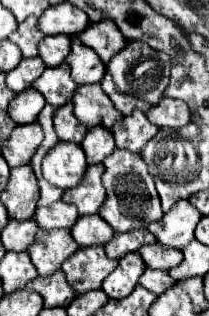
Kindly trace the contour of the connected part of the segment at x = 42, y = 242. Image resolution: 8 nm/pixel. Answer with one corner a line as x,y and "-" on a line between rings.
39,230
35,236
35,244
27,248
31,262
35,264
39,276
49,276
61,268
61,264
75,254
79,244
71,238
69,230

